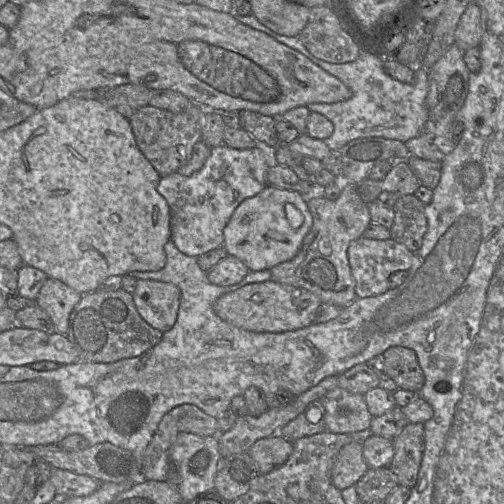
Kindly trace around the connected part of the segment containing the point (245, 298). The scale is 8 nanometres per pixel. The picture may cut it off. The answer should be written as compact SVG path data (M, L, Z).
M269 280L250 283L220 296L213 309L223 321L235 327L259 333L280 333L311 325L321 304L321 300L306 289Z

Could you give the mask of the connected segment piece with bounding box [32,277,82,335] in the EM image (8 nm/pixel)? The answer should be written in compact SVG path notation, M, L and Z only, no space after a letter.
M50 278L41 287L35 302L51 318L55 332L66 335L69 317L81 300L82 294L60 280Z

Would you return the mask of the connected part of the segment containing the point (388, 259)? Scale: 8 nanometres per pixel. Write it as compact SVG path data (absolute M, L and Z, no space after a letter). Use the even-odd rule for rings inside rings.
M359 237L351 241L347 254L351 274L355 281L356 297L359 298L376 296L387 292L390 289L390 275L399 270L408 271L413 264L415 255L404 244L398 243L392 238L375 240L365 237Z

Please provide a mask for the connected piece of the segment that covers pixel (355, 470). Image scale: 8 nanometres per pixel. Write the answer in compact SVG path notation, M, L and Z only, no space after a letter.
M350 442L339 451L331 472L332 483L339 489L356 485L369 469L363 456L363 444Z

